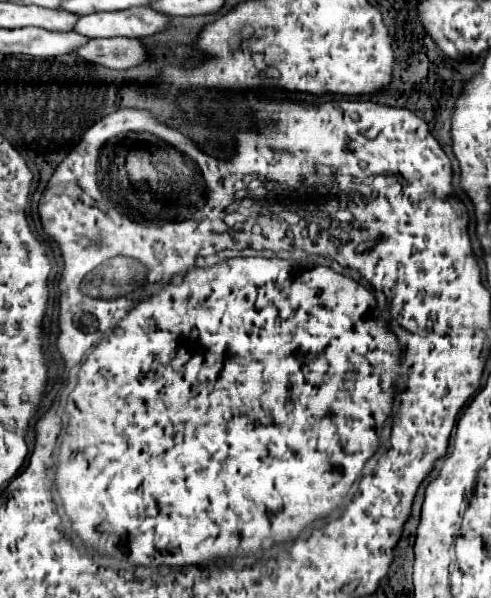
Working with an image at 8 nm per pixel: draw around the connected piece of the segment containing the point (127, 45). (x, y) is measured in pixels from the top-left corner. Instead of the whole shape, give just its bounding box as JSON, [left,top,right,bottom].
[77,37,149,69]

